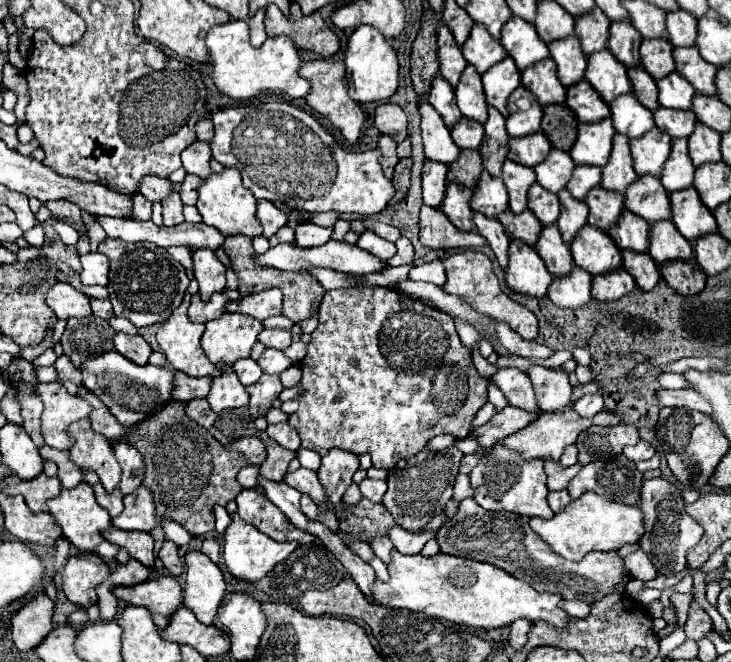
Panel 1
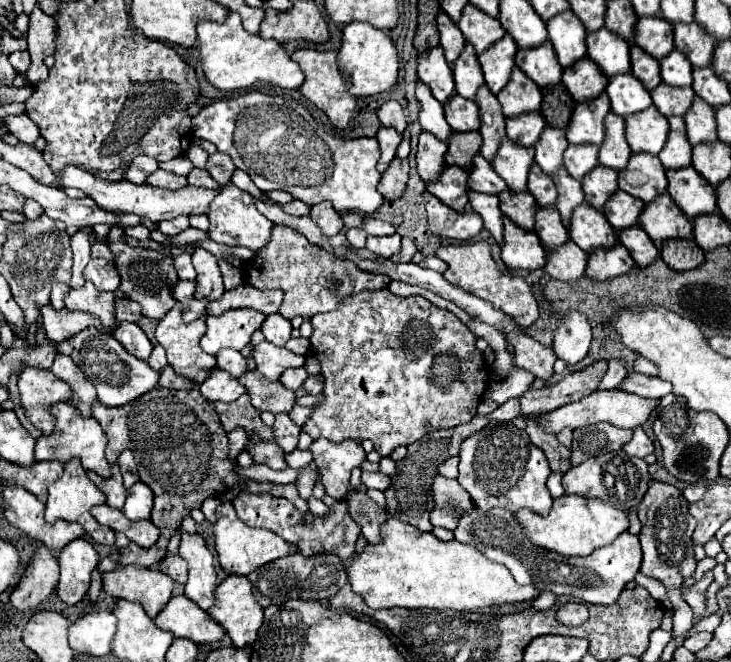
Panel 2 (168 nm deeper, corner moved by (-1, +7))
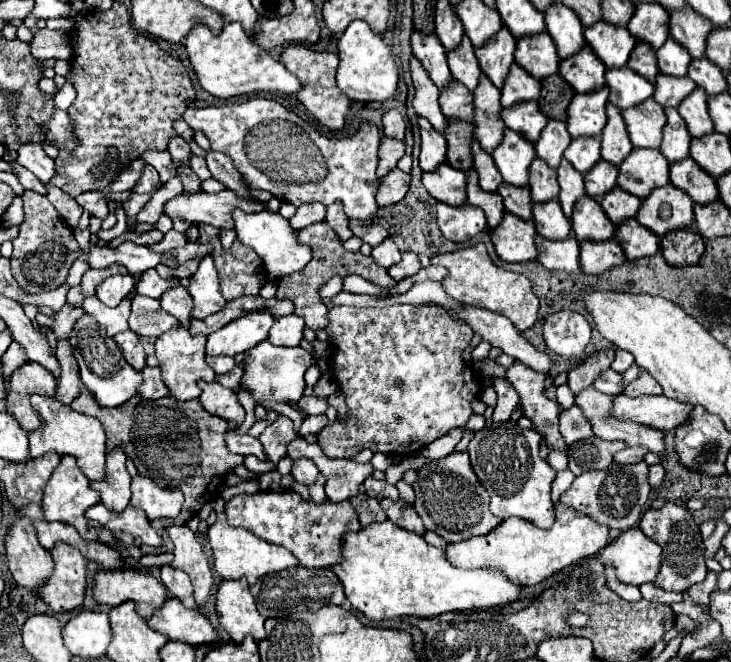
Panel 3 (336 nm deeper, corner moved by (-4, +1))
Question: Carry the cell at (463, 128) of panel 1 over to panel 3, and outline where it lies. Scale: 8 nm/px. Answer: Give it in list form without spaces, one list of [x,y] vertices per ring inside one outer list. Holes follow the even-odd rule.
[[[452,79],[442,91],[440,91],[440,107],[442,113],[452,119],[464,119],[468,123],[474,121],[474,105],[472,105],[472,93],[458,83],[456,79]]]

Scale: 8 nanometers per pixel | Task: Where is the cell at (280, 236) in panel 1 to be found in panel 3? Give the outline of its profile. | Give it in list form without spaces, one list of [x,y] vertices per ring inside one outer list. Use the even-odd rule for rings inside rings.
[[[326,221],[314,223],[310,227],[304,227],[302,231],[298,231],[298,241],[312,247],[312,261],[302,271],[298,271],[294,275],[288,275],[288,277],[282,277],[278,281],[278,293],[276,293],[276,297],[278,299],[290,299],[296,305],[294,313],[298,317],[302,317],[306,321],[306,327],[312,329],[312,331],[326,329],[326,325],[328,325],[328,307],[322,303],[320,287],[324,287],[330,281],[330,277],[334,277],[334,275],[346,277],[346,275],[356,273],[356,275],[368,279],[374,285],[380,285],[380,287],[396,285],[396,281],[386,273],[386,269],[380,267],[380,265],[376,265],[372,257],[366,257],[360,251],[358,253],[346,251],[342,247],[342,241],[334,233],[334,229]]]

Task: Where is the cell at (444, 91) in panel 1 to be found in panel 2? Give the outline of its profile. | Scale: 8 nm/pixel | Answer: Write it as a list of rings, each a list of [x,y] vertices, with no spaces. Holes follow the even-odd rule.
[[[435,47],[423,55],[419,55],[419,79],[431,89],[433,97],[439,103],[447,103],[449,97],[455,95],[453,91],[453,71],[443,57],[443,49]]]

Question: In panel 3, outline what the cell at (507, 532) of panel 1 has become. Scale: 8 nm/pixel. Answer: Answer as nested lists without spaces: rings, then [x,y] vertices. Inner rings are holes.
[[[638,527],[624,531],[618,541],[602,551],[598,559],[616,567],[616,575],[622,583],[642,585],[654,581],[662,561],[662,549],[658,543],[648,539]]]

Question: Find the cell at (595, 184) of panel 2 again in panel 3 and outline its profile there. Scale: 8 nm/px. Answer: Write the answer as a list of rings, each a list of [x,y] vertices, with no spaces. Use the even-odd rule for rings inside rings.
[[[604,159],[598,161],[590,173],[584,175],[586,183],[586,193],[594,199],[600,199],[604,193],[616,187],[616,177],[618,177],[618,167],[610,167]]]

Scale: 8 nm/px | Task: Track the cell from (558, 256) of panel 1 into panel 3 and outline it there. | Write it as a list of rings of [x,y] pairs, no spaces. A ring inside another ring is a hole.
[[[546,201],[546,203],[534,203],[534,223],[538,235],[546,239],[566,239],[570,235],[570,221],[562,215],[562,209],[558,207],[558,201]]]

